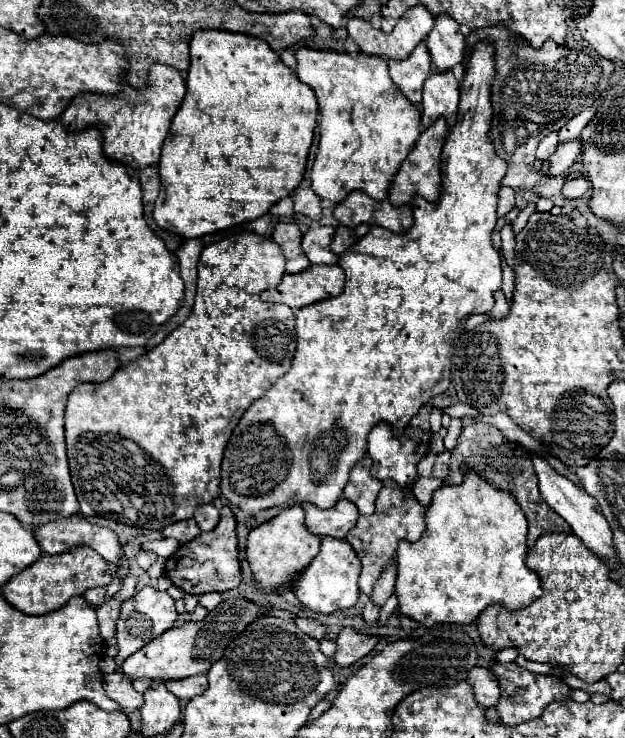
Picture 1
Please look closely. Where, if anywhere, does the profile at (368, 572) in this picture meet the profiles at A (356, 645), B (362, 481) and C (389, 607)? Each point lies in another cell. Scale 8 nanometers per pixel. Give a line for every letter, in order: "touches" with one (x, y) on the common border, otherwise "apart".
A: apart
B: touches (374, 502)
C: apart

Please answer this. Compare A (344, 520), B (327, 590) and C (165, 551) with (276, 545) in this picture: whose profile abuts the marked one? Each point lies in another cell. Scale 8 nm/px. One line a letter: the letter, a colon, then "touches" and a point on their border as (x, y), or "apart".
A: touches (306, 526)
B: touches (309, 564)
C: apart

